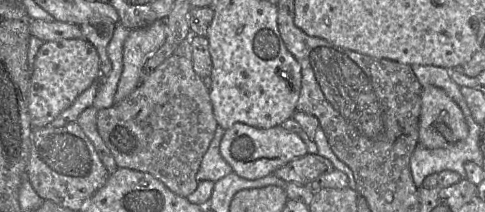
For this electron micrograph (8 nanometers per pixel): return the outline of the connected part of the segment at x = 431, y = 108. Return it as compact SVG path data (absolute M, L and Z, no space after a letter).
M426 86L421 94L418 131L420 145L438 149L465 140L469 127L460 107L444 90Z

